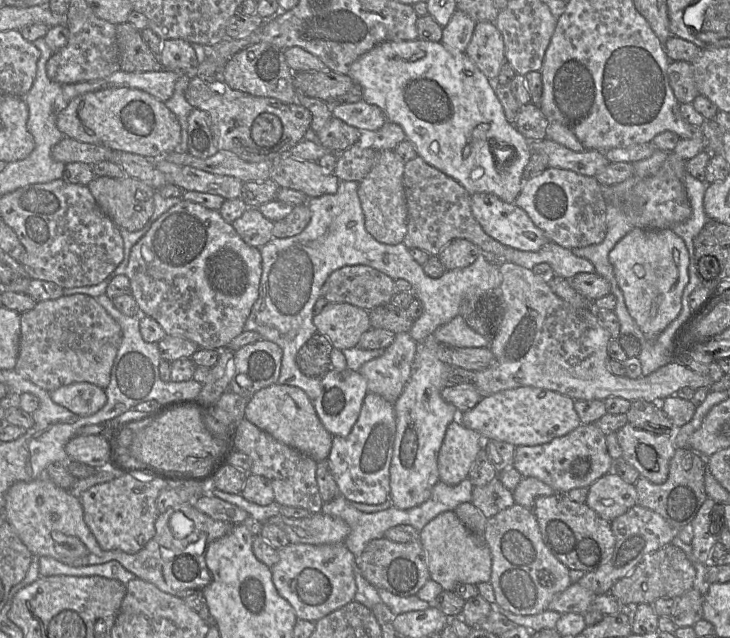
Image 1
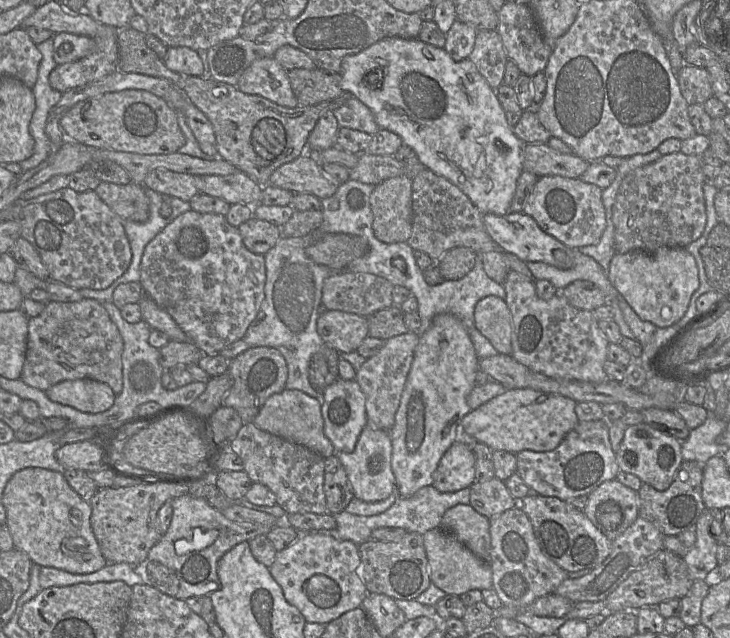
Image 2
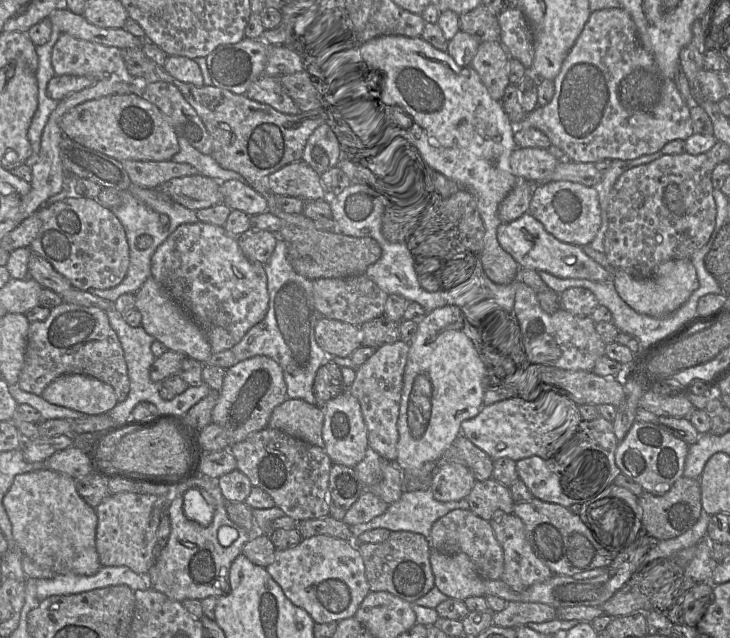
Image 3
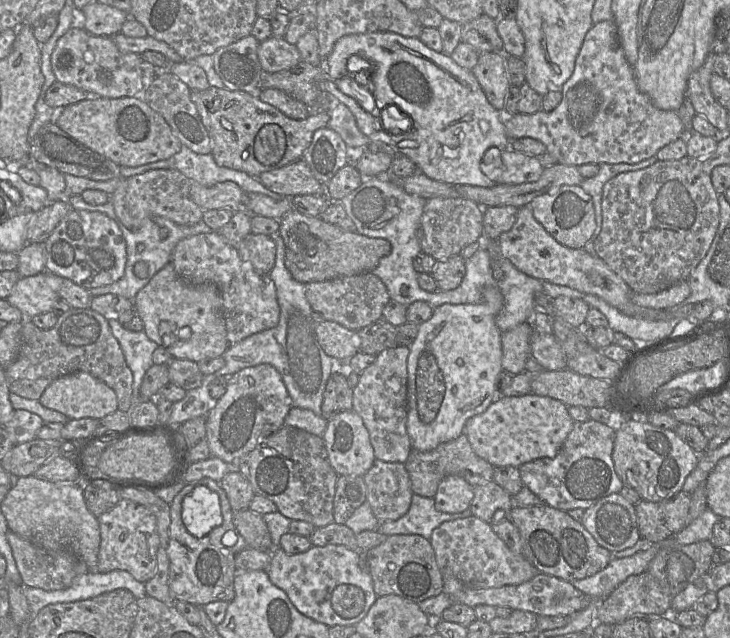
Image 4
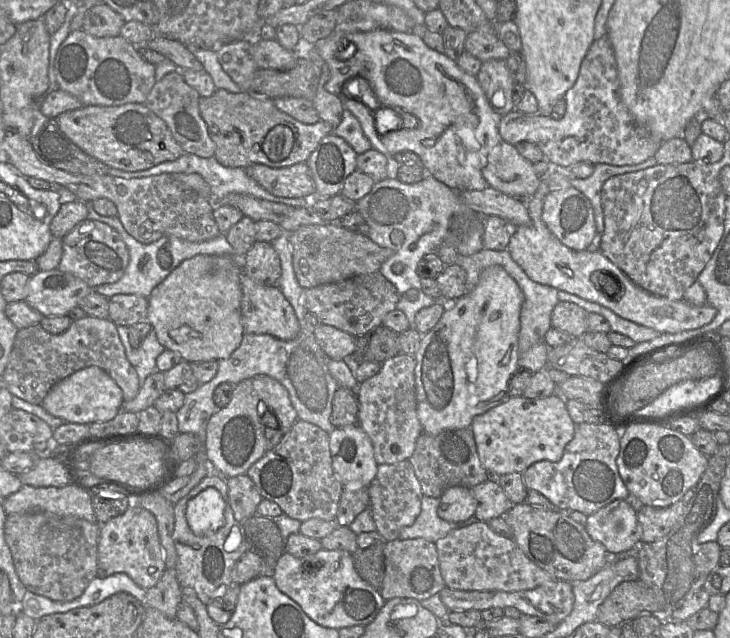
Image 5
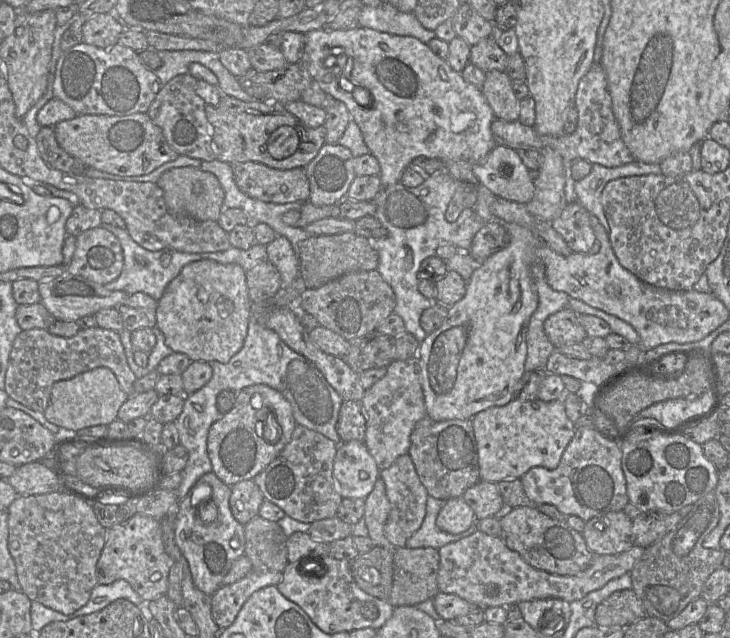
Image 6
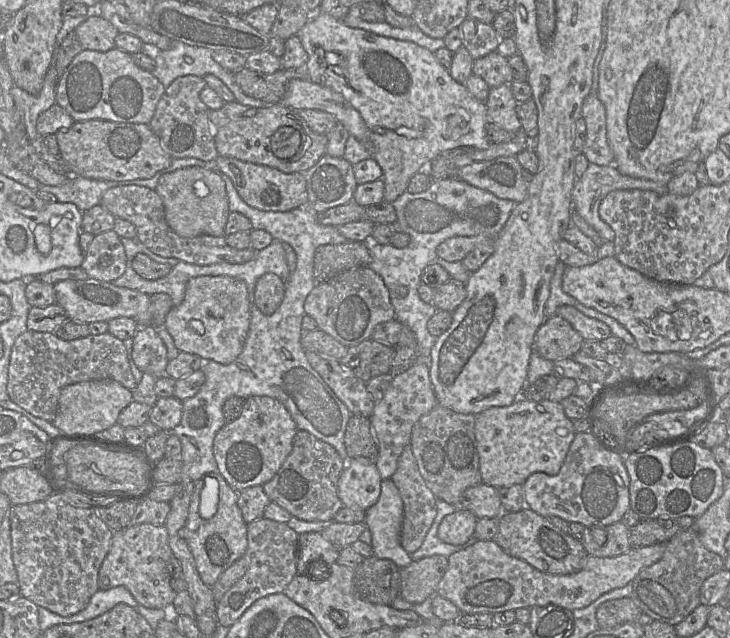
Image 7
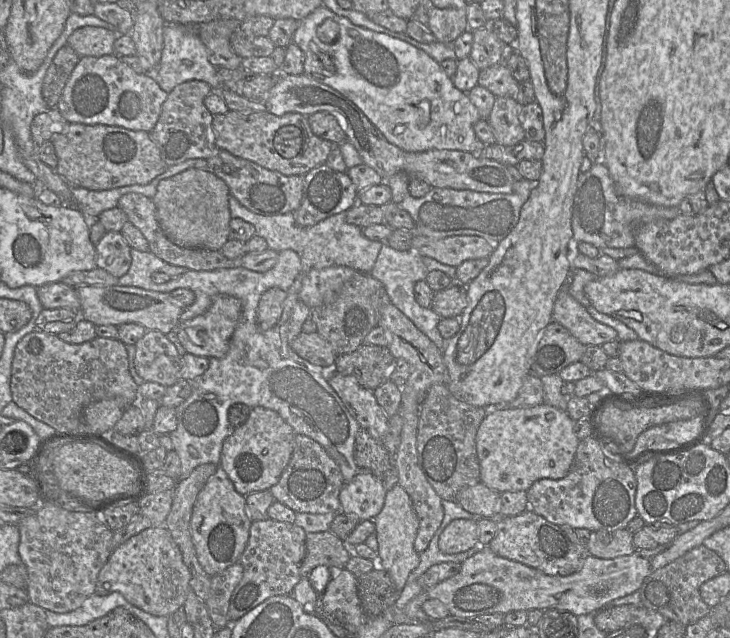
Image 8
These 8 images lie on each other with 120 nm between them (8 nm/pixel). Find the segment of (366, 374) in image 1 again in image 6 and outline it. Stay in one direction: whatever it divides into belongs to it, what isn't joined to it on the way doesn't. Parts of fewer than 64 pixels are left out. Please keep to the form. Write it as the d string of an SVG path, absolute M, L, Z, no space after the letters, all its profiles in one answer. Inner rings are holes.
M418 357L394 360L387 367L385 376L365 391L360 402L366 415L364 443L379 470L387 469L397 458L409 452L412 431L427 415Z

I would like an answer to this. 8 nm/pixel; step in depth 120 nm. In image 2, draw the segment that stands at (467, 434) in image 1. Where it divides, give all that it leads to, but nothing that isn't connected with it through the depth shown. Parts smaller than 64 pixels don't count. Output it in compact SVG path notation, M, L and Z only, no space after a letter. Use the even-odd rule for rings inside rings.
M455 441L444 453L433 475L433 486L442 493L470 488L475 480L476 457L470 446Z

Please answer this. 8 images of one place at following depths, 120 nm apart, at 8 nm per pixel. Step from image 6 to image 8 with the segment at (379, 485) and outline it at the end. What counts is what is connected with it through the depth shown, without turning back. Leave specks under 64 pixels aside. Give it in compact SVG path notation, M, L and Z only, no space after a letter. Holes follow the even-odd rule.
M397 484L388 490L385 495L383 509L373 520L375 534L378 539L377 565L389 573L397 589L402 592L409 575L420 563L419 553L414 547L419 529L419 520L414 511L411 498L405 489Z

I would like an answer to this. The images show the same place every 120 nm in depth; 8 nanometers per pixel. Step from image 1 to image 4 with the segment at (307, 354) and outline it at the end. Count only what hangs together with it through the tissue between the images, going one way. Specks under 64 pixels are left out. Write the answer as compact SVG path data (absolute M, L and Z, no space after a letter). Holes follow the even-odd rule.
M336 369L327 381L321 406L322 416L329 420L336 414L353 409L353 389L341 369Z

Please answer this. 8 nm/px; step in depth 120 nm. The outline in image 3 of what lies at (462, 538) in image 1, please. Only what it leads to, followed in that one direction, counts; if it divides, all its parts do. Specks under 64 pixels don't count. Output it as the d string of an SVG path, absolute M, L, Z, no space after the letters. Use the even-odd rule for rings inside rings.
M431 547L430 564L435 586L449 598L464 601L472 596L485 596L485 580L477 573L474 563L468 555L464 553L445 554Z

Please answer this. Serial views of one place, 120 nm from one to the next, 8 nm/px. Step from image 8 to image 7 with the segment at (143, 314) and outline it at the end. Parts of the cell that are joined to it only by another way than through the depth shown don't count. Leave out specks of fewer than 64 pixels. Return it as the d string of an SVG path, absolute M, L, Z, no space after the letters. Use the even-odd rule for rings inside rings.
M95 278L85 280L63 280L55 283L56 304L61 306L71 321L90 324L107 322L117 317L134 318L145 312L150 305L150 295L125 287L117 287L111 282Z

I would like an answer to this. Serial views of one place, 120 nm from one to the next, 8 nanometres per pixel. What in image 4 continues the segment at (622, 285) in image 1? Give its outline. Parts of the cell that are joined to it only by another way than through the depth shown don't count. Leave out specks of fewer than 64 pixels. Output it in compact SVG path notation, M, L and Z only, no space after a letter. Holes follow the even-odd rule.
M683 280L654 294L634 292L631 299L641 307L665 310L680 305L690 293L691 289L688 280Z

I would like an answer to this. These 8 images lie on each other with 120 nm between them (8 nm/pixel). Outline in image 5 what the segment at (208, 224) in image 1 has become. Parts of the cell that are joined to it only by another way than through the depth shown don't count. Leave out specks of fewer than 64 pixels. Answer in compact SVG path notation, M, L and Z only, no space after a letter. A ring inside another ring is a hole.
M242 271L241 289L241 322L244 334L269 334L284 341L297 337L300 331L298 319L277 285L259 284L246 277Z

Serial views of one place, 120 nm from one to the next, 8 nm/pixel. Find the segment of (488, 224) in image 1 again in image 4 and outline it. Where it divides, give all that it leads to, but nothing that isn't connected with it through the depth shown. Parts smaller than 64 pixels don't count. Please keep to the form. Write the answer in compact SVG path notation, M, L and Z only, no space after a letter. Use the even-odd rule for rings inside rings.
M529 205L519 209L513 227L498 239L500 252L524 274L568 286L586 294L599 296L623 314L644 319L667 318L671 312L636 305L632 301L632 289L598 256L592 256L583 248L572 249L557 242L535 219Z

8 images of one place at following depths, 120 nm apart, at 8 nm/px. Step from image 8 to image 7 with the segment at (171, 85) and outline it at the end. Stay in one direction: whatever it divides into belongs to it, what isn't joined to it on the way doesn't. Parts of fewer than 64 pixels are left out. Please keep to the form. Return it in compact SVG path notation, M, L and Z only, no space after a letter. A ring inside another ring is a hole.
M173 41L172 46L167 50L160 50L154 45L144 43L142 52L154 59L155 69L151 73L163 84L165 88L169 87L178 77L187 75L204 77L207 74L212 74L219 78L231 90L235 96L235 101L238 103L257 108L268 105L259 99L247 96L236 83L233 73L219 65L213 59L212 51L207 48L187 45L180 41Z

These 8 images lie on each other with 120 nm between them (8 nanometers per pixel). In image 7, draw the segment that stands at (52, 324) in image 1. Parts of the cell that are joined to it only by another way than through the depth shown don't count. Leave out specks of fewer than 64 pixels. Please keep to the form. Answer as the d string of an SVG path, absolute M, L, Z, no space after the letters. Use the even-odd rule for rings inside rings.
M27 330L17 337L8 369L9 398L32 415L53 422L61 390L68 385L112 379L129 390L137 386L124 342L109 332L75 340L63 340L51 332Z

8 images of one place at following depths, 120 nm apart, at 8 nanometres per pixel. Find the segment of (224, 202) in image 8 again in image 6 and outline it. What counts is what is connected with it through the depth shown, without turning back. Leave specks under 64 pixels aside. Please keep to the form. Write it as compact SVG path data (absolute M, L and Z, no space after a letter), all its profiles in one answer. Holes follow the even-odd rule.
M192 166L172 168L160 176L157 184L163 190L167 207L176 215L188 215L201 221L217 221L224 209L223 187L211 172Z

